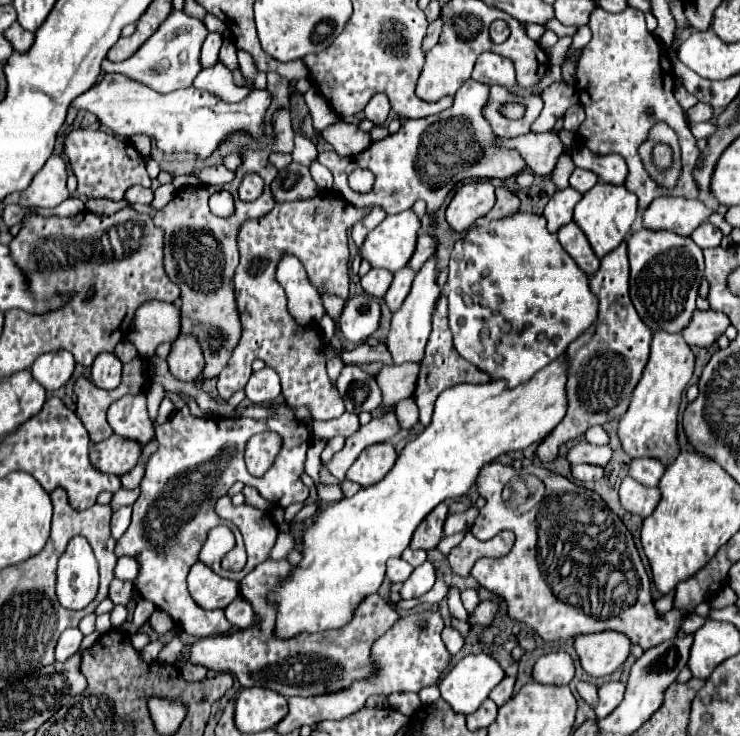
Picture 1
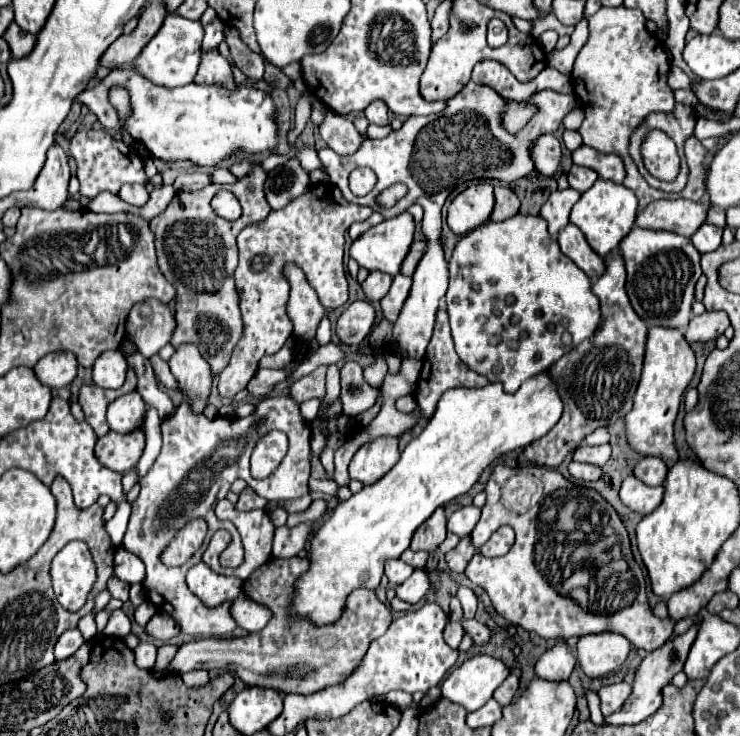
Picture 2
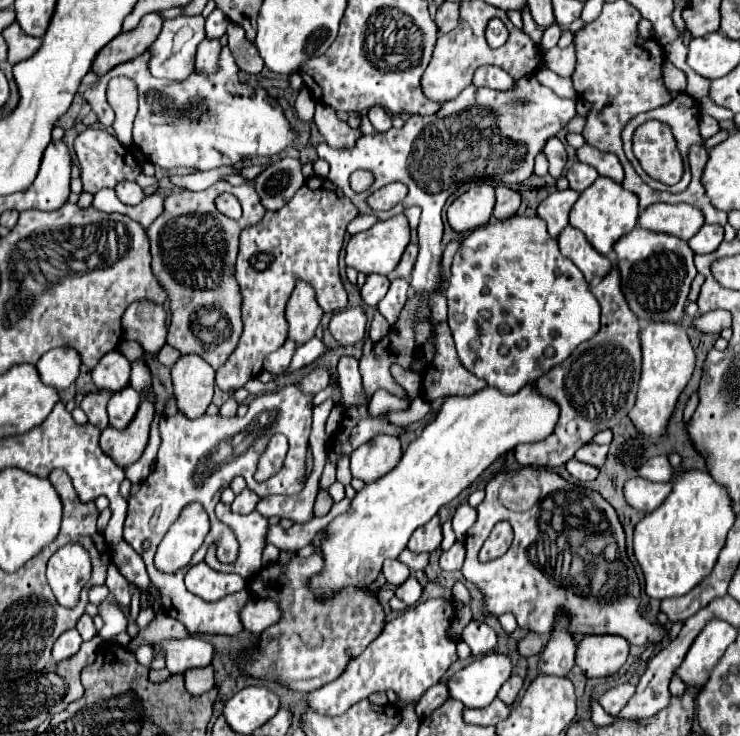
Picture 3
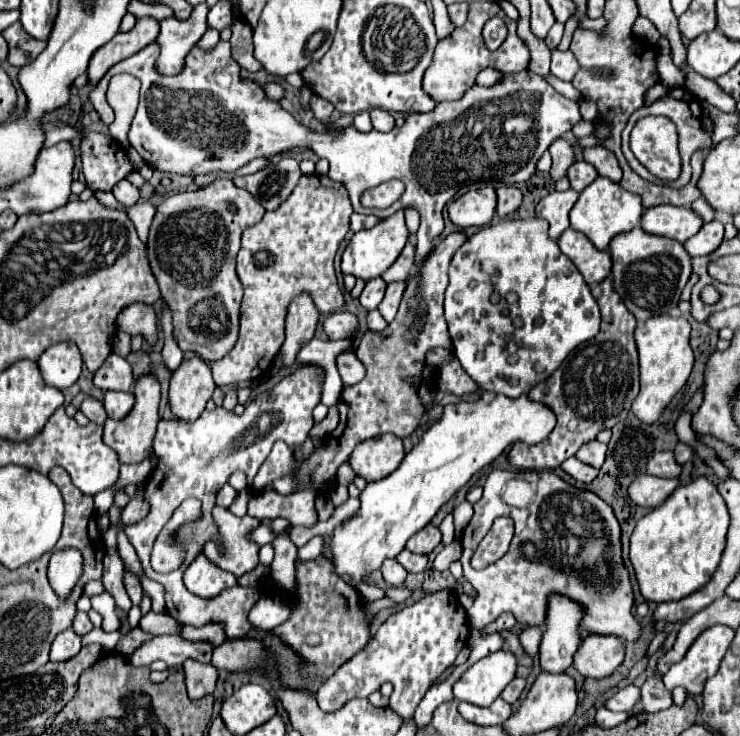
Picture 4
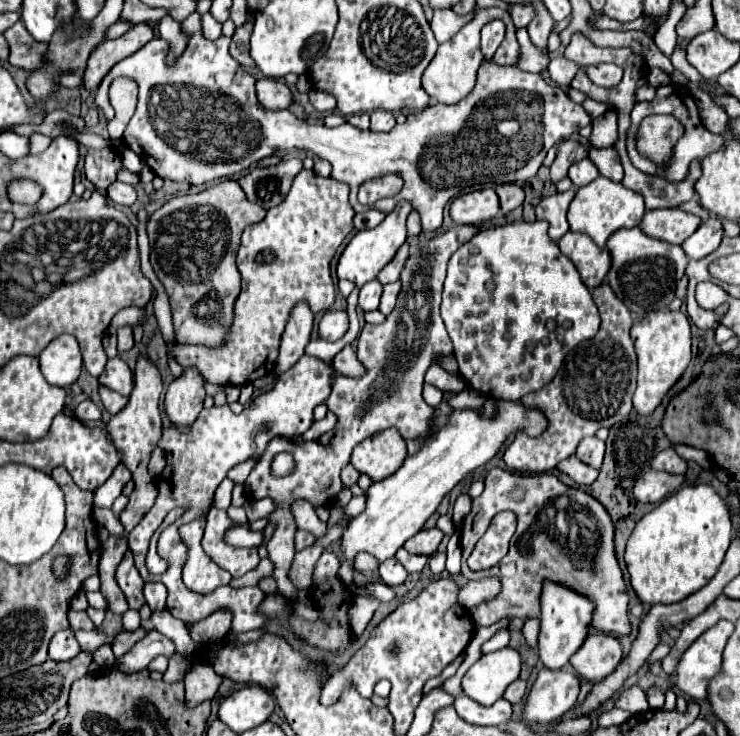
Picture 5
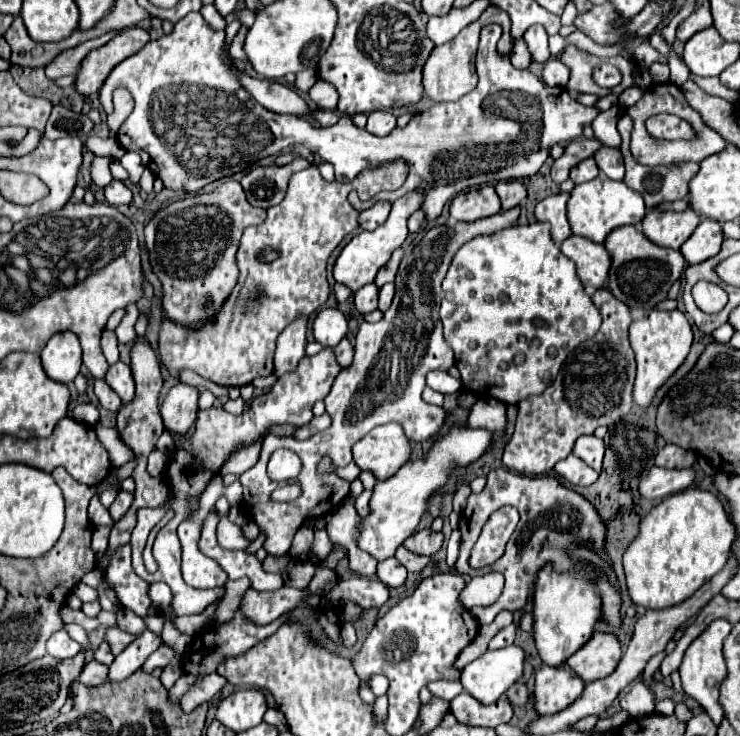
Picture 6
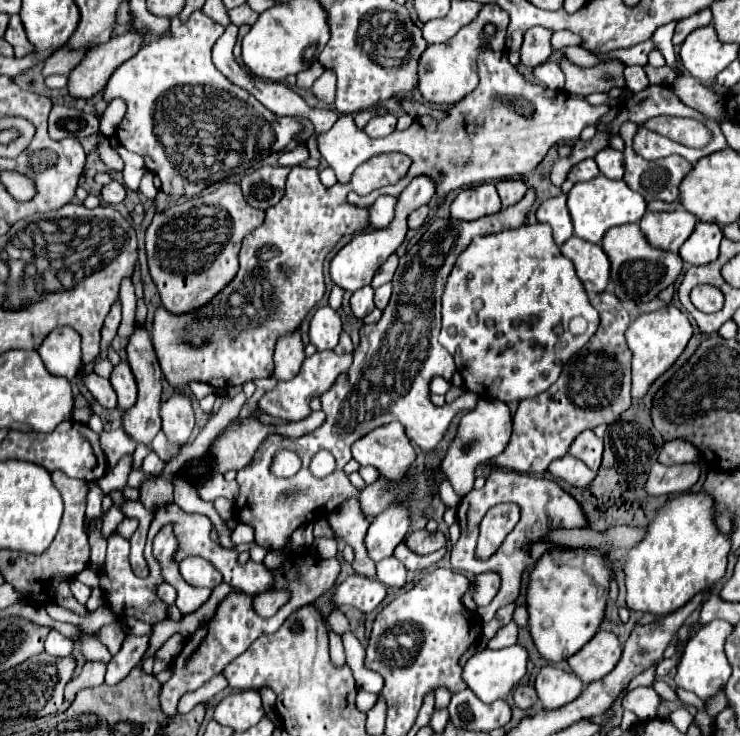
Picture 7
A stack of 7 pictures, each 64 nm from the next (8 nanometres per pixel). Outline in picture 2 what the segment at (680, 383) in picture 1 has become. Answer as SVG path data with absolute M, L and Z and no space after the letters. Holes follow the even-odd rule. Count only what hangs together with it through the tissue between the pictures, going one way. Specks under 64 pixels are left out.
M650 328L646 342L644 370L634 394L634 406L624 416L626 440L634 452L642 456L658 456L668 466L674 466L678 460L678 450L674 444L674 420L686 386L690 384L696 368L696 358L680 330L672 328Z

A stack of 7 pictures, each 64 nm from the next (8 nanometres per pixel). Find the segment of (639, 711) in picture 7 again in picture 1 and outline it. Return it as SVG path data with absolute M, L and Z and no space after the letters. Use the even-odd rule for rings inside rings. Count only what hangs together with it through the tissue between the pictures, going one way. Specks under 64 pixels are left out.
M606 682L598 688L598 704L594 706L596 718L608 716L624 700L624 688L622 682Z

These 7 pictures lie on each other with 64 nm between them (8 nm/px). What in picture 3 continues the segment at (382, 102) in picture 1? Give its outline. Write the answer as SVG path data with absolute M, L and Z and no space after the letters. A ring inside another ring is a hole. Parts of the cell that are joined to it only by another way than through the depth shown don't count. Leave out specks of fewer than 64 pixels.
M370 108L368 112L368 120L372 122L372 126L380 132L386 132L392 128L392 118L384 108Z

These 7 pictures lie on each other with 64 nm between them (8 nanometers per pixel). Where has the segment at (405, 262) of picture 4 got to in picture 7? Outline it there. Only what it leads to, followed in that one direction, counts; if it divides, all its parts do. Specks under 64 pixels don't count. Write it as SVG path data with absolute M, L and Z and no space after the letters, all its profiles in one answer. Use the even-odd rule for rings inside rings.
M392 254L392 256L380 266L380 270L376 272L376 276L374 276L374 280L372 280L372 288L380 288L382 284L390 282L392 276L394 276L394 272L396 272L396 268L398 268L398 256Z

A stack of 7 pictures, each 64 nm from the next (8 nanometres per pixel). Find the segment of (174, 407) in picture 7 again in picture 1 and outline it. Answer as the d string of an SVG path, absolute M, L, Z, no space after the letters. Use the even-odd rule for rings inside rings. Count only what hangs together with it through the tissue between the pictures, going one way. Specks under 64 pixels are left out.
M178 334L178 338L172 342L168 366L172 376L176 376L178 380L194 382L204 368L204 356L198 338L190 334Z

